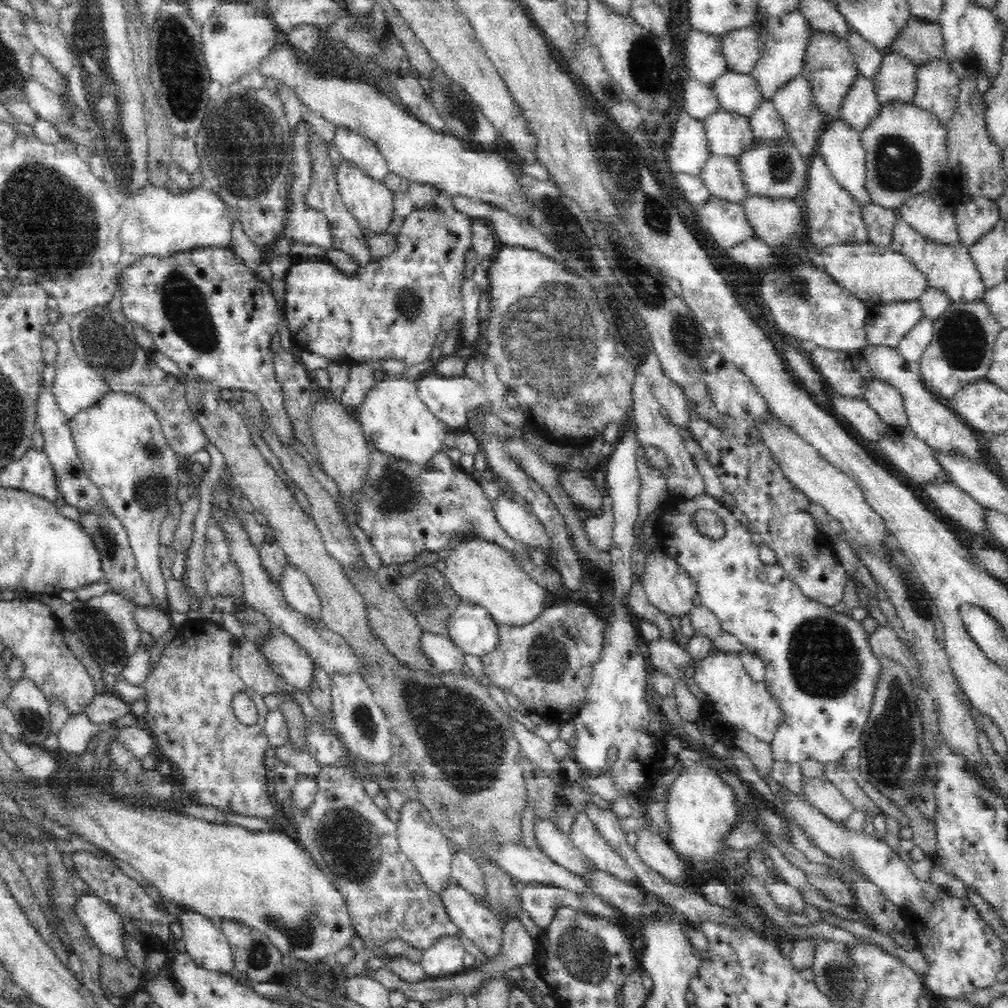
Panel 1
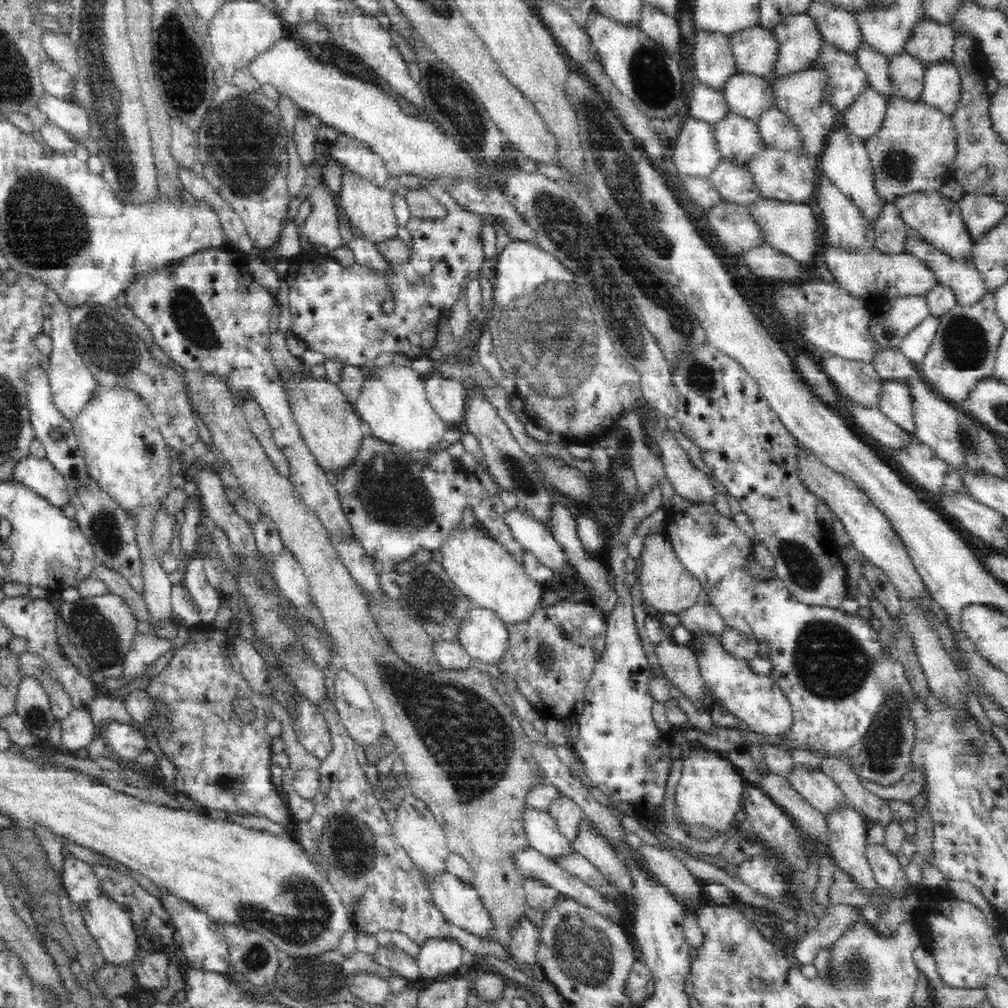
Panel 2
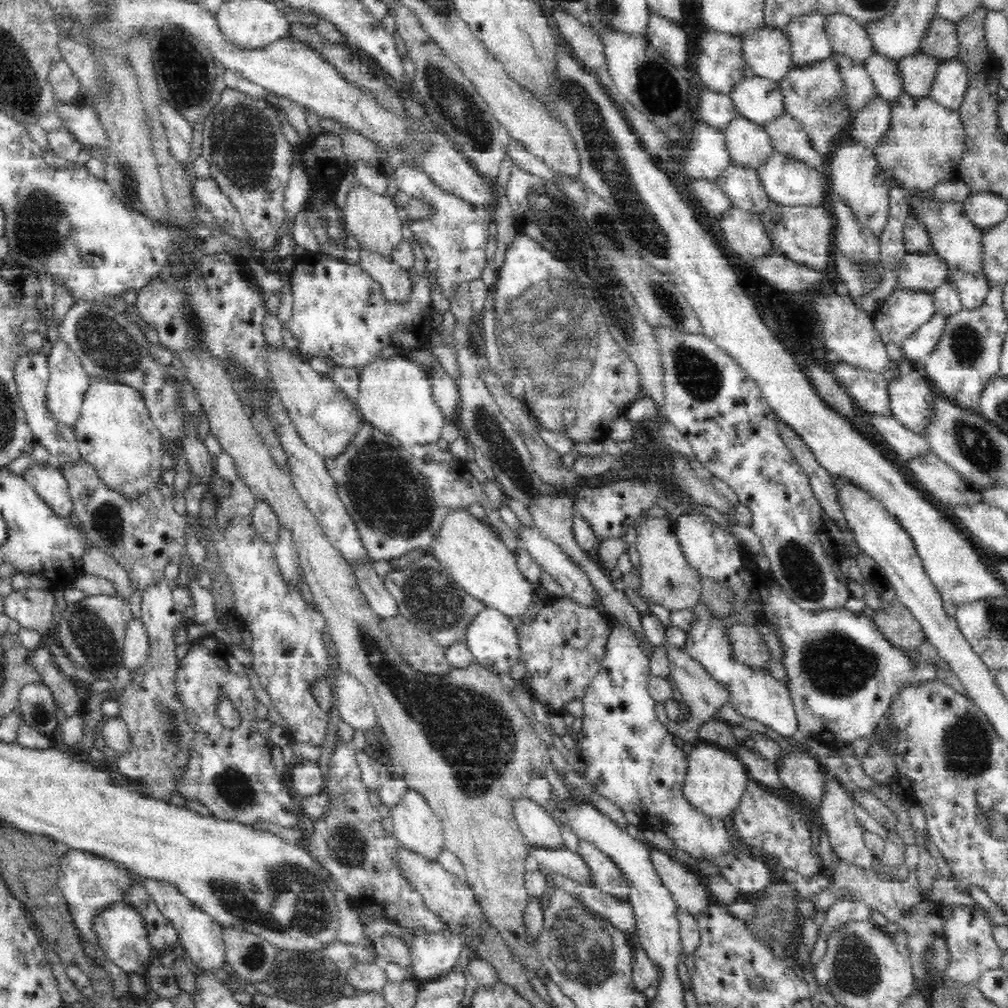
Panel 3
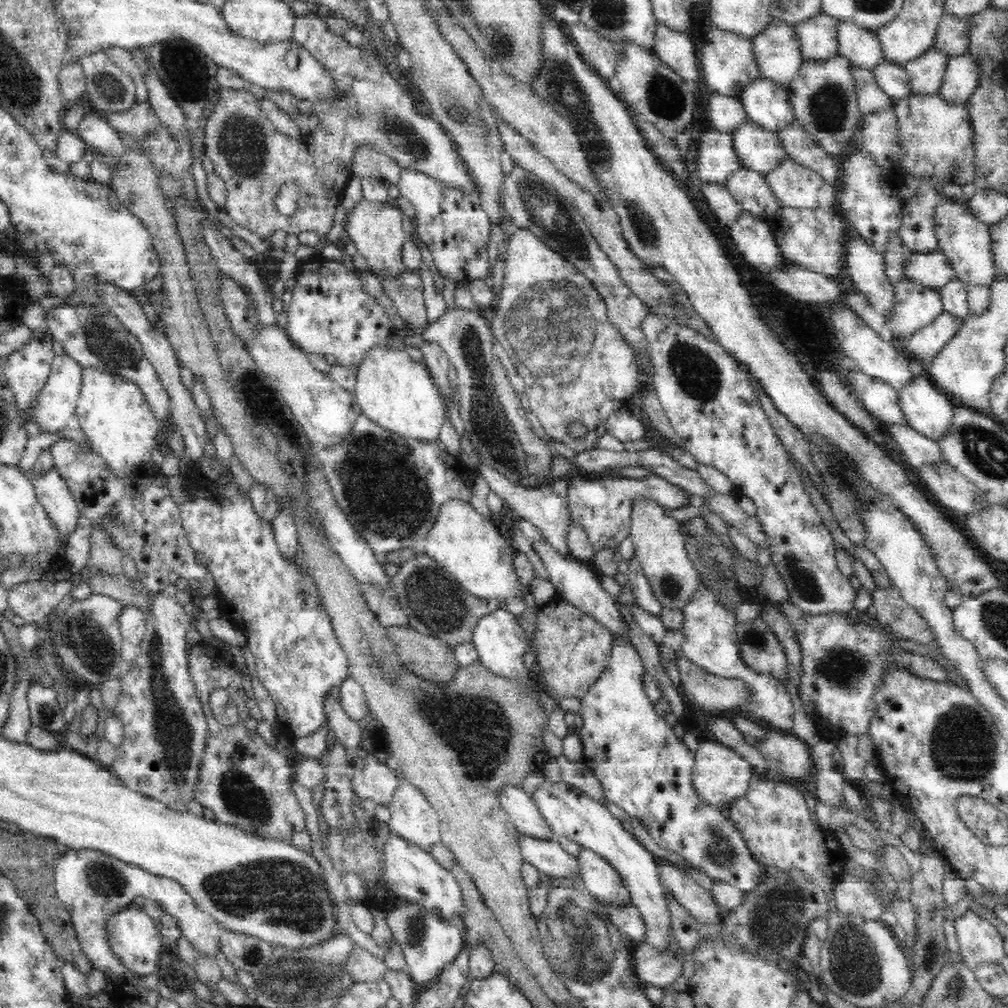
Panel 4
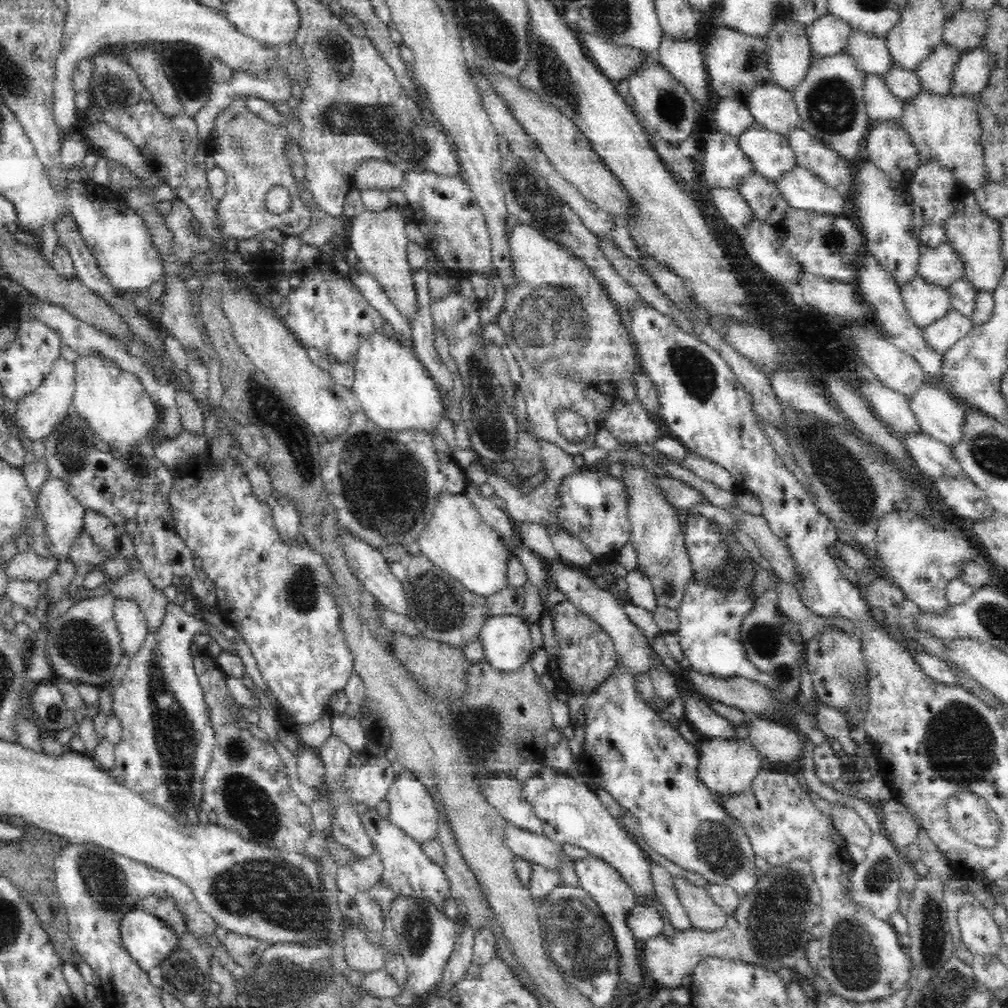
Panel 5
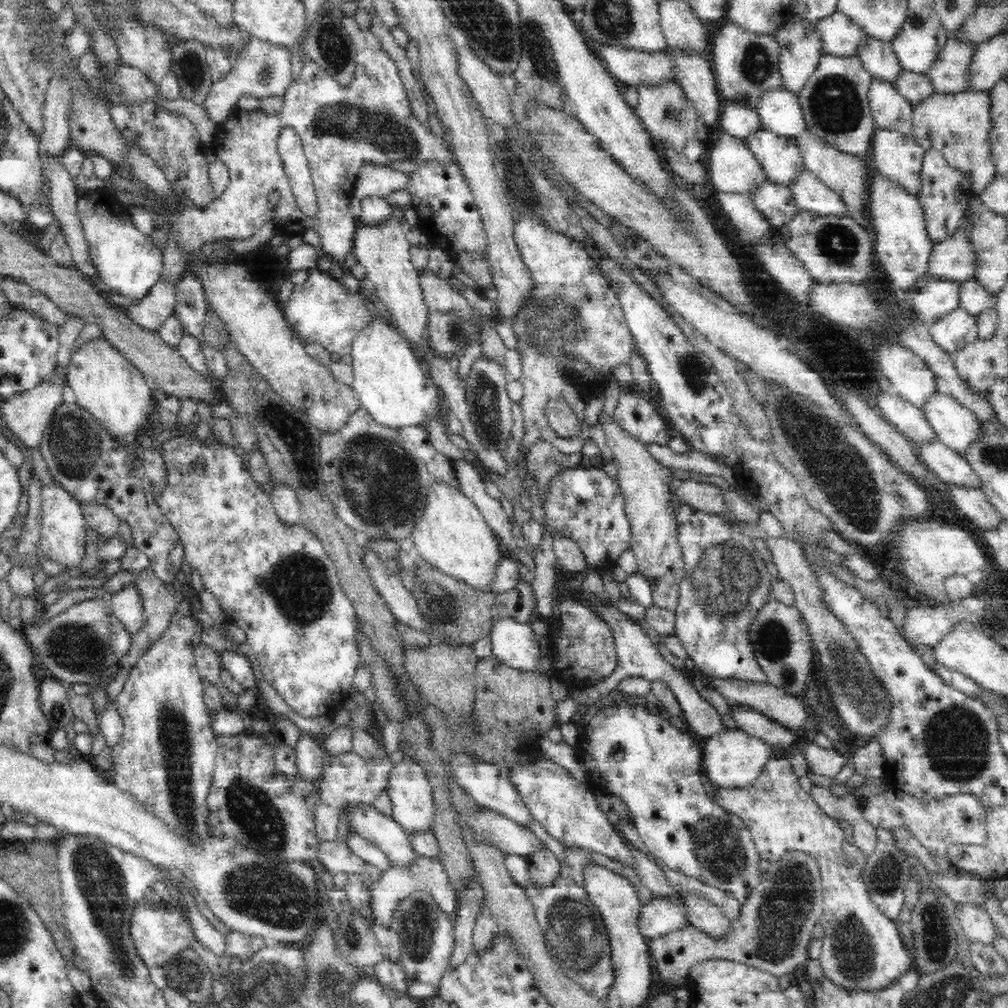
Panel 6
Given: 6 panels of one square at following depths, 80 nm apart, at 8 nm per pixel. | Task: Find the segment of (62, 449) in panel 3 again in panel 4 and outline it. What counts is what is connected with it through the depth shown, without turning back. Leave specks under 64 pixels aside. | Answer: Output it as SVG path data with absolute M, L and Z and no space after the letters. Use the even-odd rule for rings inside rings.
M36 332L38 339L34 339L31 343L28 343L24 348L20 350L15 350L8 359L6 363L6 374L8 375L9 381L13 386L15 397L17 398L17 405L20 410L26 414L26 425L27 431L30 435L36 434L52 434L56 436L56 440L52 442L50 448L55 447L60 441L65 441L66 438L60 438L60 428L54 428L54 430L49 430L45 426L41 426L39 418L37 418L37 400L39 399L41 390L46 384L47 378L50 374L50 364L52 356L54 356L54 350L52 348L53 336L50 332L40 335Z

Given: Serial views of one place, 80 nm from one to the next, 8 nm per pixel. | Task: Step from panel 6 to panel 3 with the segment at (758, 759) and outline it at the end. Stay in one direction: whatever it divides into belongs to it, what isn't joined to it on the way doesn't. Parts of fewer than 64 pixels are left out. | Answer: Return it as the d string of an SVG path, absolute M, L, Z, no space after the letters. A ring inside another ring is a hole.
M701 744L685 754L681 799L688 804L688 810L714 823L723 823L736 814L748 779L745 766L731 752Z

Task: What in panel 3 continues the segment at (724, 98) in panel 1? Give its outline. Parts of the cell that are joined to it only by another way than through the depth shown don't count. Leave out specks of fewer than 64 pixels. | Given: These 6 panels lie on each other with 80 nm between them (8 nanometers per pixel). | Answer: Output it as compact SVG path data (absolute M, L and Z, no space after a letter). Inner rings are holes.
M752 74L740 76L736 82L732 82L727 95L732 110L752 122L761 124L764 118L783 111L780 88L775 80L766 77Z

